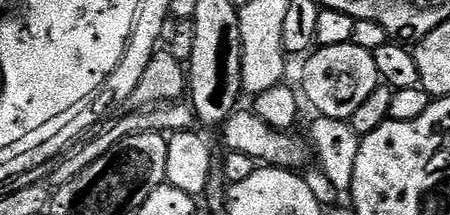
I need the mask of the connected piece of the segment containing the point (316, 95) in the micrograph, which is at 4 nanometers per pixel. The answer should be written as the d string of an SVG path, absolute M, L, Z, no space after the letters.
M352 41L333 47L321 46L304 61L303 98L308 98L317 107L316 111L326 118L351 120L353 113L364 104L366 97L370 97L370 93L376 91L381 82L372 52L365 47L357 47Z

